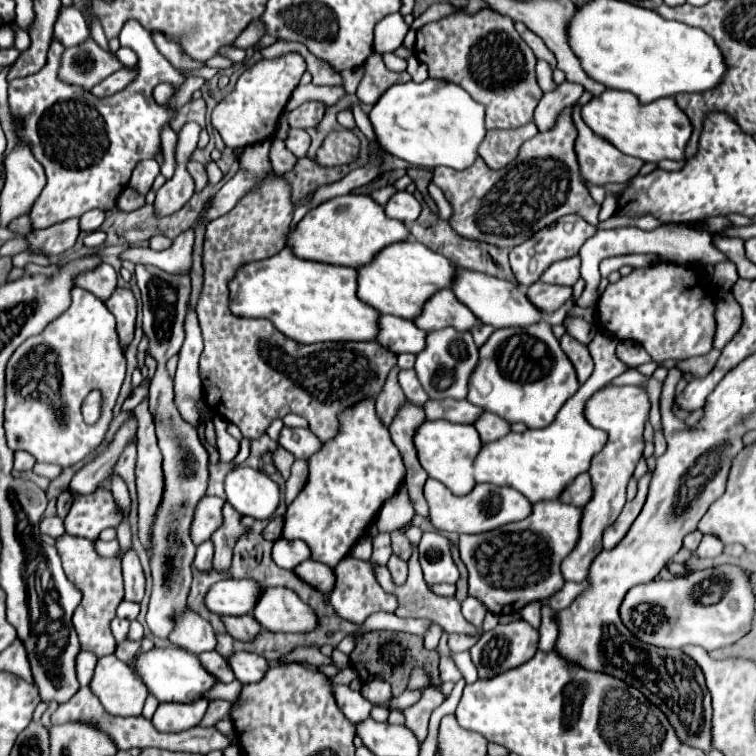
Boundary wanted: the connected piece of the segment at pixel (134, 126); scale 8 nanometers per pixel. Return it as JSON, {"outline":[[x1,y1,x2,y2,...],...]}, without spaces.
{"outline":[[135,19,123,27,121,47,133,47,139,55,139,75,121,93,111,97,95,97,91,91,59,79,59,61,65,47,59,45,55,37,45,67,39,73,9,83,9,105,19,121,17,133,47,175,47,185,29,213,35,229,81,217,91,209,117,209,117,199,127,187,135,165,143,159,155,159,163,151,161,131,175,119,177,111,169,109,169,105,155,103,153,87,171,83,175,91,179,91,187,75,175,69,155,49,151,33]]}

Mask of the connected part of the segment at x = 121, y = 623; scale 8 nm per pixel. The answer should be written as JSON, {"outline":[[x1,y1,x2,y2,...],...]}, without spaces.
{"outline":[[115,617,115,619,111,621,111,631,113,631,113,636,117,643,127,639,129,627,130,621,127,621,127,619,119,619,119,617]]}

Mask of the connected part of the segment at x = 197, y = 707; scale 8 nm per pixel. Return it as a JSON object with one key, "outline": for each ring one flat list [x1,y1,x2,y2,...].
{"outline":[[199,699,193,703,159,703,155,715,153,715,153,725,157,731,163,733,179,733,197,727,205,713,207,713,207,699]]}

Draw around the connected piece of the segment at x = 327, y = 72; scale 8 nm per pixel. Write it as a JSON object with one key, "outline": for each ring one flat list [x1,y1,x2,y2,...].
{"outline":[[291,45,289,53,299,53,305,63,307,71,313,75,313,85,341,85,341,75,325,61,319,61,315,55,311,55,303,45]]}

